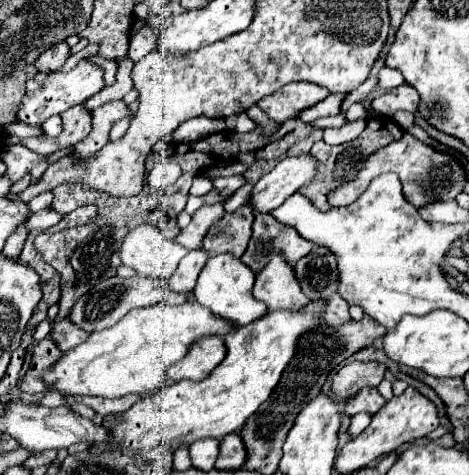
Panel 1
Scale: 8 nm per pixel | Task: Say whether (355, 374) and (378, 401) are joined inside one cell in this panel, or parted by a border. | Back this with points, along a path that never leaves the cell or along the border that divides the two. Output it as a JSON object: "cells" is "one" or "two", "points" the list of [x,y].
{"cells":"two","points":[[344,402],[348,401],[350,398],[352,398],[352,396],[355,396],[357,393],[359,393],[361,389],[364,389],[365,387],[377,387]]}

